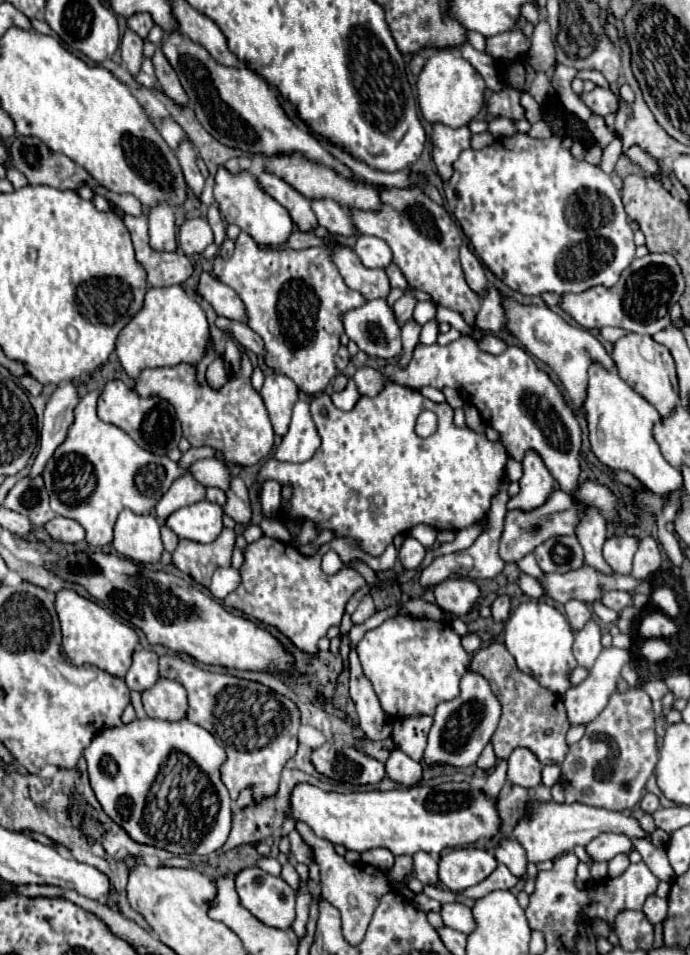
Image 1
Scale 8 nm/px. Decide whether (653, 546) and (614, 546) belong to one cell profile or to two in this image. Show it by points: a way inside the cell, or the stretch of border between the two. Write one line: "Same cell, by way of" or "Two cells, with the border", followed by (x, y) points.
Two cells, with the border (630, 575), (630, 572), (632, 571), (633, 557), (635, 556), (635, 553), (638, 549), (638, 541)

